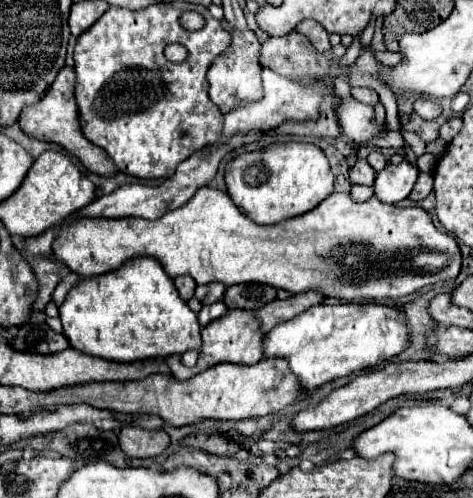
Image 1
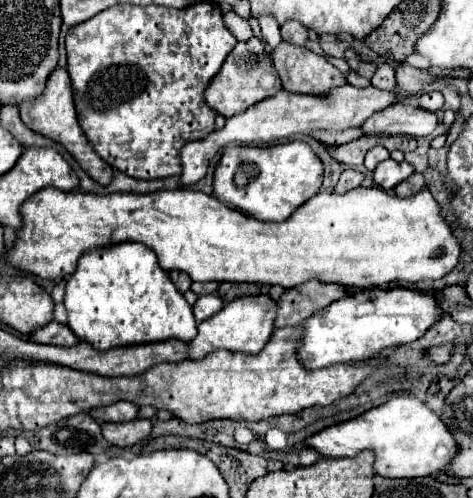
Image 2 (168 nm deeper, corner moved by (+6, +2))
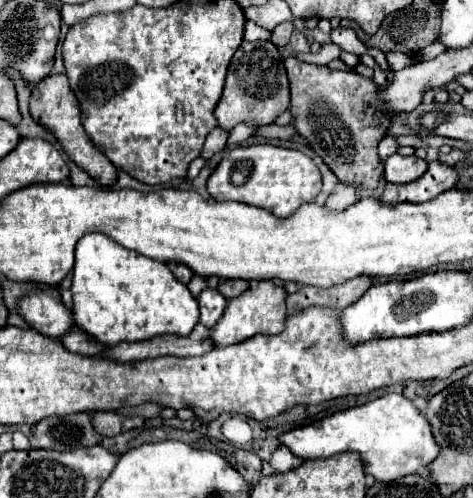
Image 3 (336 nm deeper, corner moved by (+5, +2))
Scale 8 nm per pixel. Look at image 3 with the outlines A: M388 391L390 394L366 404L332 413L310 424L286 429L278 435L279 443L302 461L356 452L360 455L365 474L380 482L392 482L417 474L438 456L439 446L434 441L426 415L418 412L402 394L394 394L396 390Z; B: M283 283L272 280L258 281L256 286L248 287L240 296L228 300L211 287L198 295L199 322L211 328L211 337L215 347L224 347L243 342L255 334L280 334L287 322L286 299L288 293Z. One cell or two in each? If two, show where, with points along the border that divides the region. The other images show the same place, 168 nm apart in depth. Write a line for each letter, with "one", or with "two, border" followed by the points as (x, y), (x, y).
A: one
B: two, border (228, 300), (220, 318), (211, 329)

